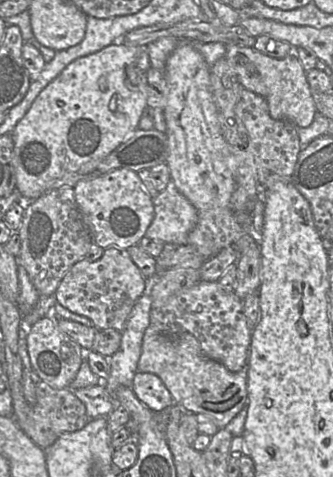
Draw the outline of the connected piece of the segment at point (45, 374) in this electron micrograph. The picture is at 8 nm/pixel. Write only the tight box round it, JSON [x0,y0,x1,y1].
[27,317,82,388]

